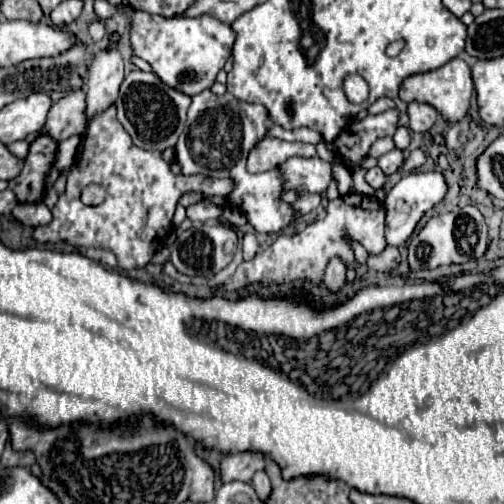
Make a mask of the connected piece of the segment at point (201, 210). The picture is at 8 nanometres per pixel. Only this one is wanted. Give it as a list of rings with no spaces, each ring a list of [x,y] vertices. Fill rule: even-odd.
[[[201,200],[187,208],[187,218],[193,222],[205,222],[209,218],[219,218],[219,216],[221,216],[221,208],[209,200]]]

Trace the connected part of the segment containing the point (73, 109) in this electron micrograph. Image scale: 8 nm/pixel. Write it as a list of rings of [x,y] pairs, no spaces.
[[[67,92],[61,100],[53,102],[47,124],[41,130],[43,134],[49,134],[53,140],[63,142],[65,138],[73,134],[85,132],[85,92]]]

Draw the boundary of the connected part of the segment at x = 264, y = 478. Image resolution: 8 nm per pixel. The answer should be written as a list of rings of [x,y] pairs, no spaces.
[[[261,470],[261,472],[255,472],[255,476],[253,476],[251,484],[253,484],[253,488],[255,488],[255,492],[257,493],[259,499],[265,503],[271,493],[269,476],[267,476],[263,470]]]

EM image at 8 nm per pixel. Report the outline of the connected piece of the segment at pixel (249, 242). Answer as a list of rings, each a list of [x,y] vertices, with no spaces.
[[[245,234],[243,238],[243,258],[251,258],[251,254],[255,254],[259,248],[259,242],[255,238],[255,234]]]

